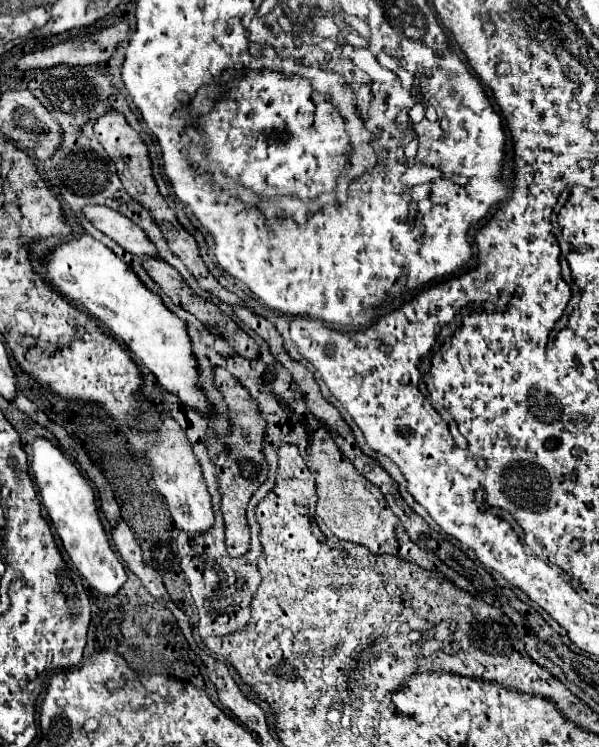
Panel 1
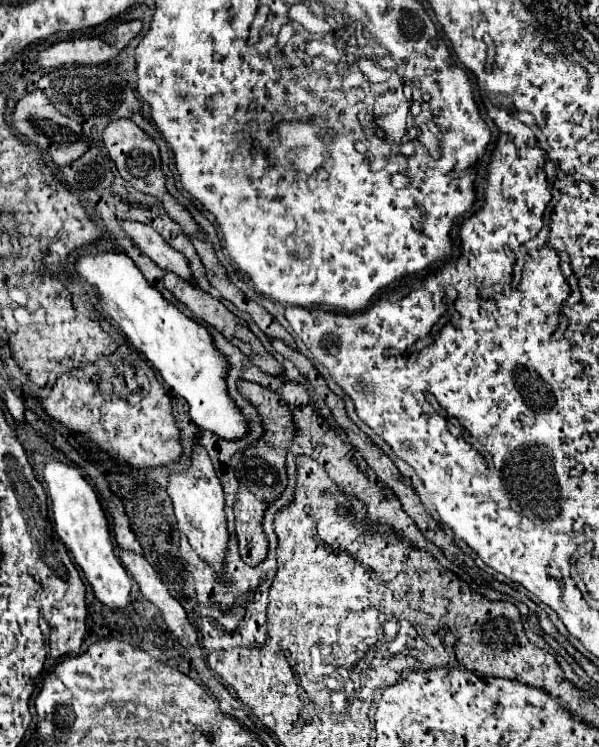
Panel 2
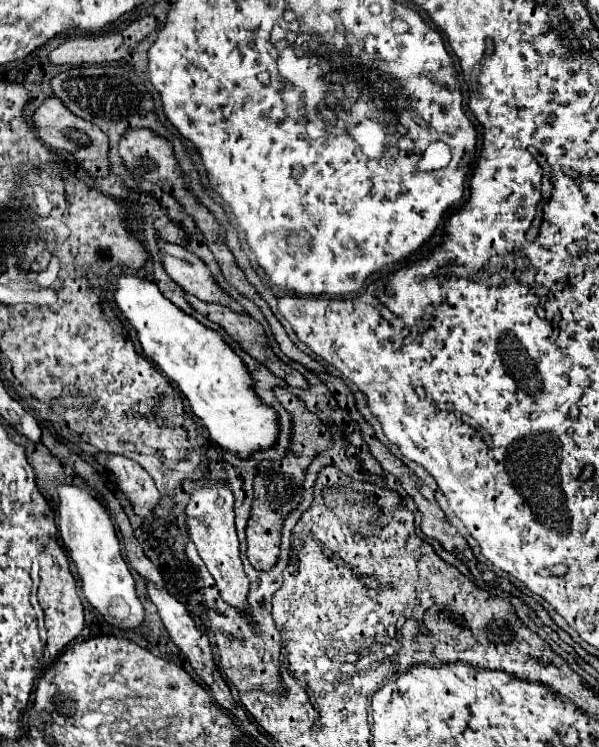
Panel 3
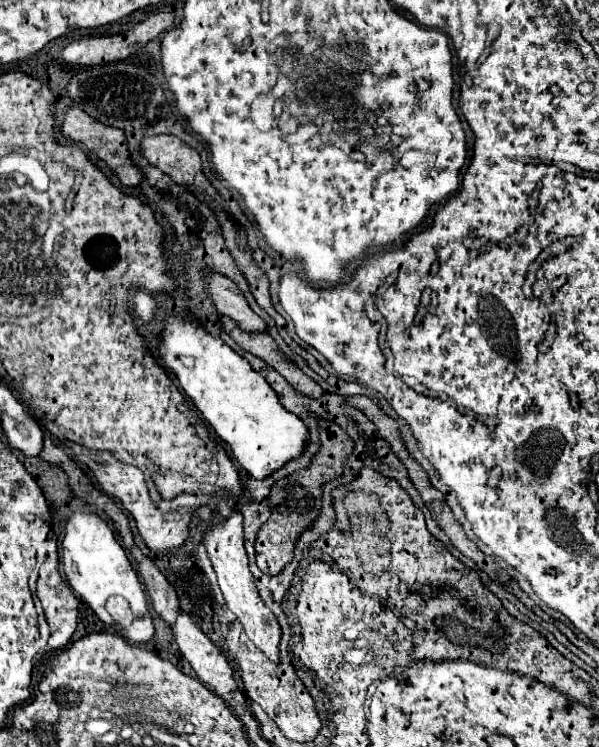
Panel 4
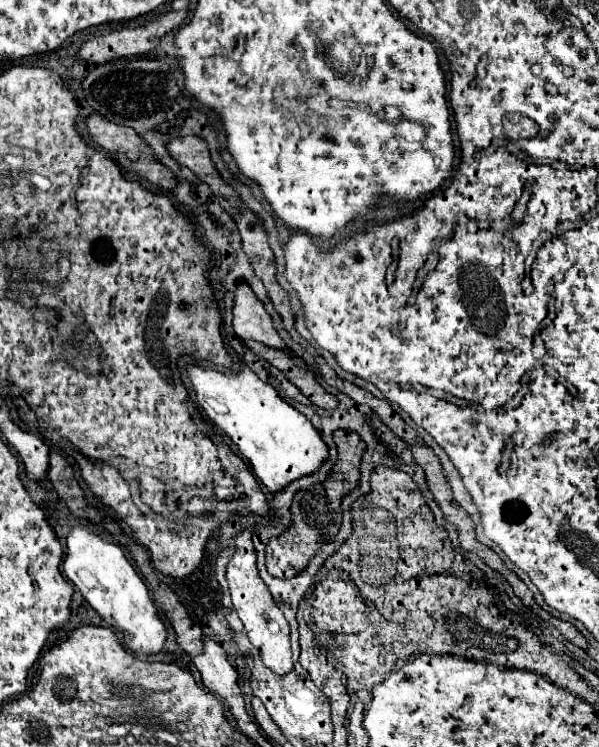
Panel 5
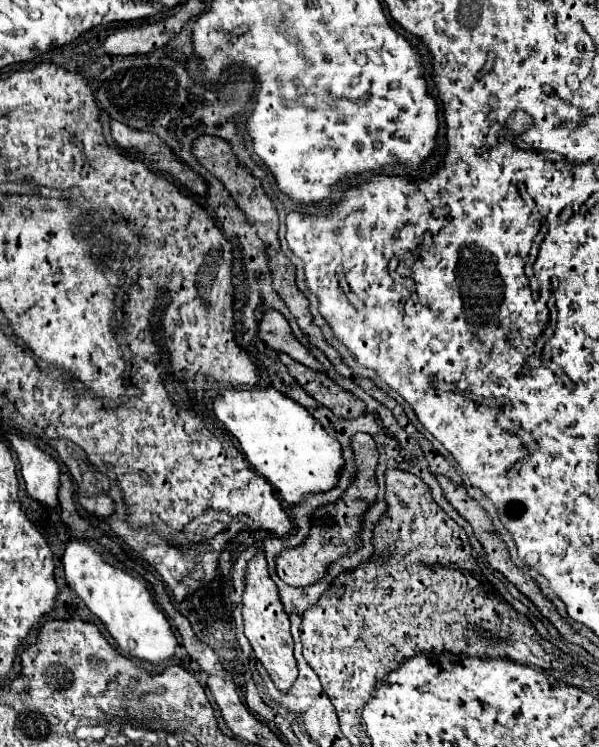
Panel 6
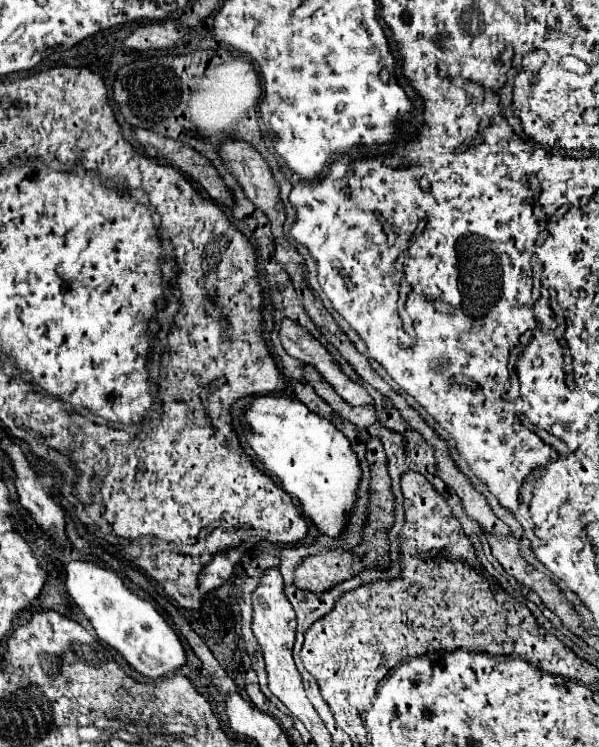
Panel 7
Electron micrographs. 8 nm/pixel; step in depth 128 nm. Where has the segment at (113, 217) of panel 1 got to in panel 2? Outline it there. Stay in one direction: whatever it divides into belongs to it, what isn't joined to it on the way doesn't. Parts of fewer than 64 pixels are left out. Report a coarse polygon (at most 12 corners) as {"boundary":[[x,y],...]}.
{"boundary":[[120,220],[120,228],[162,270],[190,280],[186,258],[152,226]]}

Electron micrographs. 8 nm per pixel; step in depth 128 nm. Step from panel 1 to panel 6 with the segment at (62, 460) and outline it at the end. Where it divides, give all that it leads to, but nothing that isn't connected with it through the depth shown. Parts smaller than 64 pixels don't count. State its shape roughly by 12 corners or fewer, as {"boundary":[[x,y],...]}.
{"boundary":[[72,540],[68,586],[122,652],[150,664],[178,646],[148,588]]}

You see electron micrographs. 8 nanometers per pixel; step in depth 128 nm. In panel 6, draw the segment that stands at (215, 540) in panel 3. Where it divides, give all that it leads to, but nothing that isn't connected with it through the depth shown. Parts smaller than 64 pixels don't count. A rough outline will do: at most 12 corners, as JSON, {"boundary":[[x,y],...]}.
{"boundary":[[264,552],[246,564],[244,634],[280,690],[296,676],[290,620]]}

